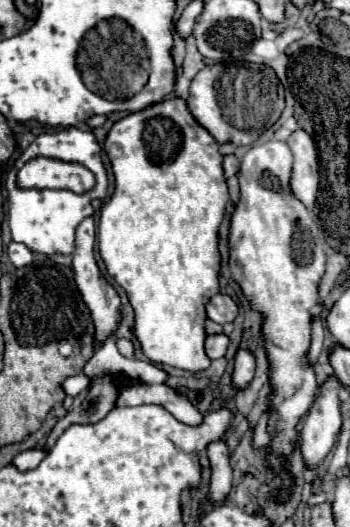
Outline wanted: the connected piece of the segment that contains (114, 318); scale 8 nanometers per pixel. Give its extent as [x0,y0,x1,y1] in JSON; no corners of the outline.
[73,217,123,343]

